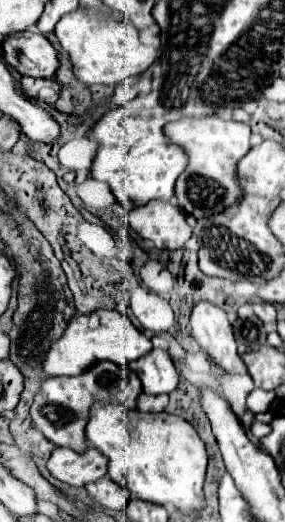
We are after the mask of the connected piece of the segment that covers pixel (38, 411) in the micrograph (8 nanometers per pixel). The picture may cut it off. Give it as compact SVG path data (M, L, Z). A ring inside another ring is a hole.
M96 362L80 376L54 376L46 378L40 386L40 392L34 398L30 408L30 416L34 426L56 446L72 448L74 452L86 450L86 436L84 428L88 422L90 406L94 402L118 402L128 410L136 408L136 398L142 392L140 380L134 372L124 370L112 362Z

